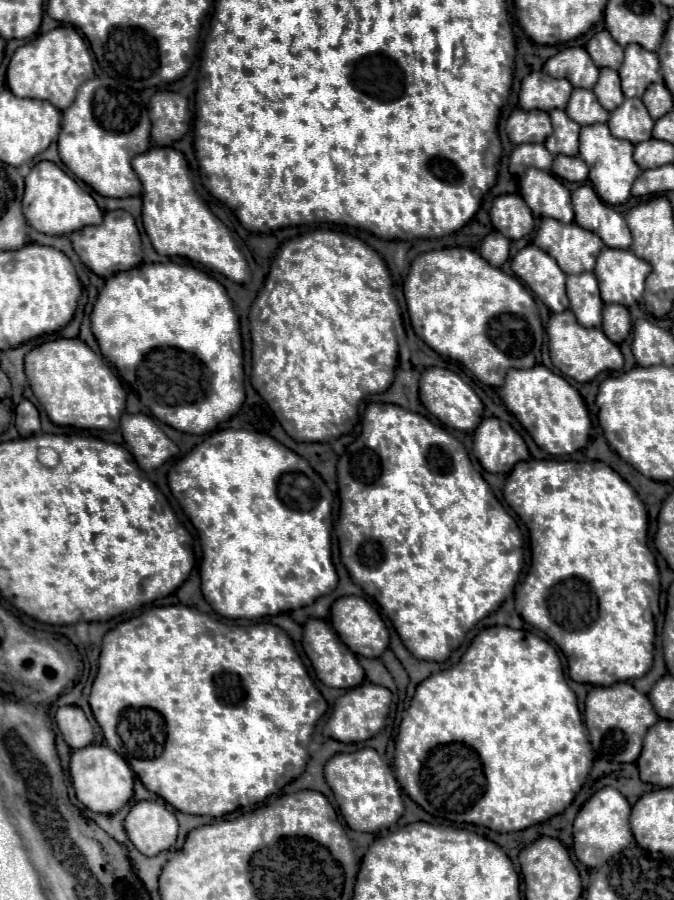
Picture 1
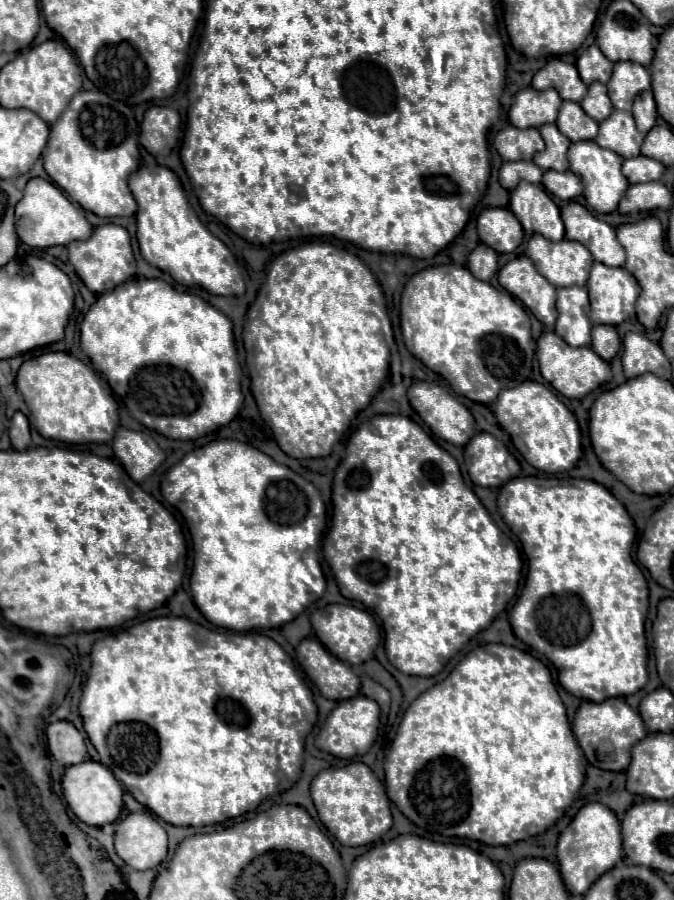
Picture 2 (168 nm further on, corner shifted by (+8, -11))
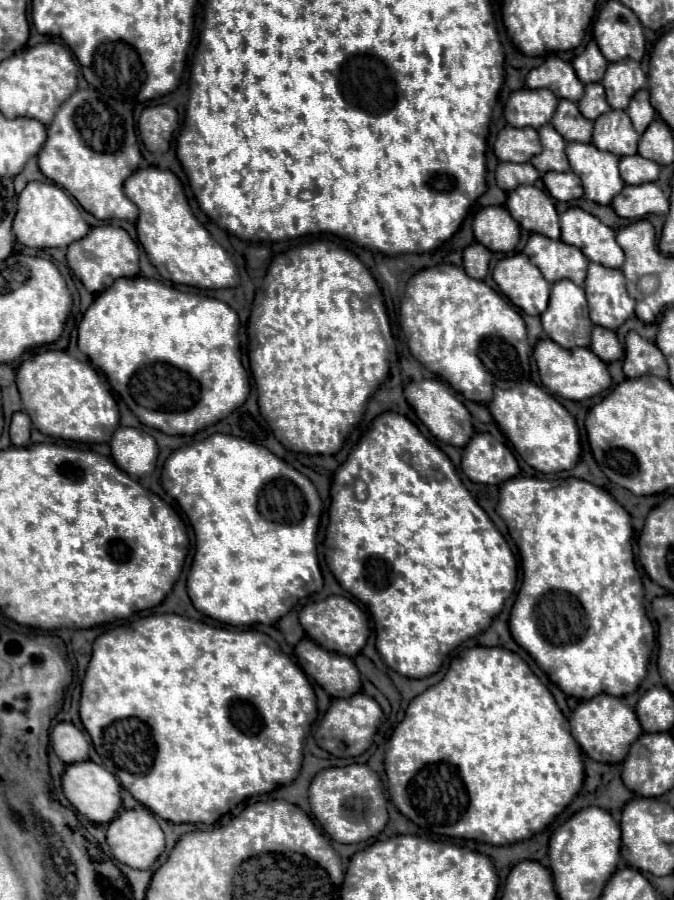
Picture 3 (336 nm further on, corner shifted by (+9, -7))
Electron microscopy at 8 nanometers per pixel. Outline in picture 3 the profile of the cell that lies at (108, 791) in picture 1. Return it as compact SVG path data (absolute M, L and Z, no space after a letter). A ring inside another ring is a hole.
M93 761L67 765L67 769L63 773L63 793L71 801L71 805L93 823L109 823L117 815L117 811L121 809L119 781L105 767L101 767Z

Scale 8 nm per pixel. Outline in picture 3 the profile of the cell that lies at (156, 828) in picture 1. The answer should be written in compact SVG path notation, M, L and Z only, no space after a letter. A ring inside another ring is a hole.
M137 805L133 809L123 809L109 823L107 843L109 843L109 849L117 861L129 865L131 869L149 869L165 849L165 835L161 831L155 815L147 807Z

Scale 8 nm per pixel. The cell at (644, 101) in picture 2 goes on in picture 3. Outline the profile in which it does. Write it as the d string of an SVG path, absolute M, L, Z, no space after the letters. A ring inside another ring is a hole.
M641 89L633 95L629 109L627 109L627 115L631 117L637 133L643 133L649 127L649 123L655 119L655 109L649 103L649 91L647 89Z

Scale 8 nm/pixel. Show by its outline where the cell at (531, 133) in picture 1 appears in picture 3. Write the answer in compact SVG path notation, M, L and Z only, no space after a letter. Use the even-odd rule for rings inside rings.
M505 127L499 131L495 141L495 155L499 161L527 163L533 155L541 151L539 135L533 127Z

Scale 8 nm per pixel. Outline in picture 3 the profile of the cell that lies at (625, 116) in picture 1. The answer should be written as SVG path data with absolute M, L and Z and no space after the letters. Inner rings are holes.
M611 109L595 119L593 145L601 151L609 151L617 157L635 155L639 143L639 133L633 129L631 119L625 111Z

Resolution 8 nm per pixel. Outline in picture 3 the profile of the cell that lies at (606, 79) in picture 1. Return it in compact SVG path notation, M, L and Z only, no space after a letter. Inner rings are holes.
M587 83L585 85L585 95L583 99L579 101L579 111L585 119L589 121L595 121L599 115L607 113L611 107L607 105L607 99L605 99L605 91L603 91L603 85L601 83Z

